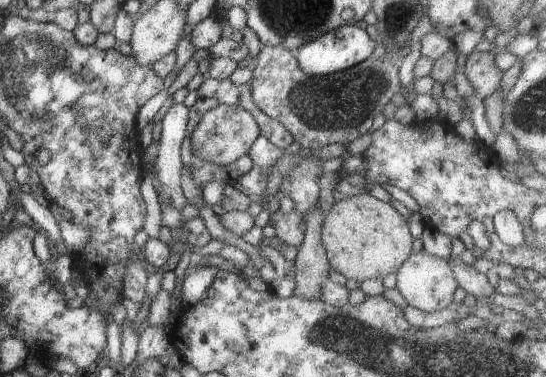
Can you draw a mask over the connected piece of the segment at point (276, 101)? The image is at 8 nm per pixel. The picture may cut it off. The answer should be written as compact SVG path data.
M262 46L255 61L253 77L249 83L253 101L266 116L281 123L293 141L299 142L305 149L320 150L331 143L349 146L351 141L361 138L371 129L373 118L383 111L383 107L391 102L391 97L402 87L399 82L399 65L383 53L375 53L349 69L325 76L306 74L298 66L294 53L281 46Z

